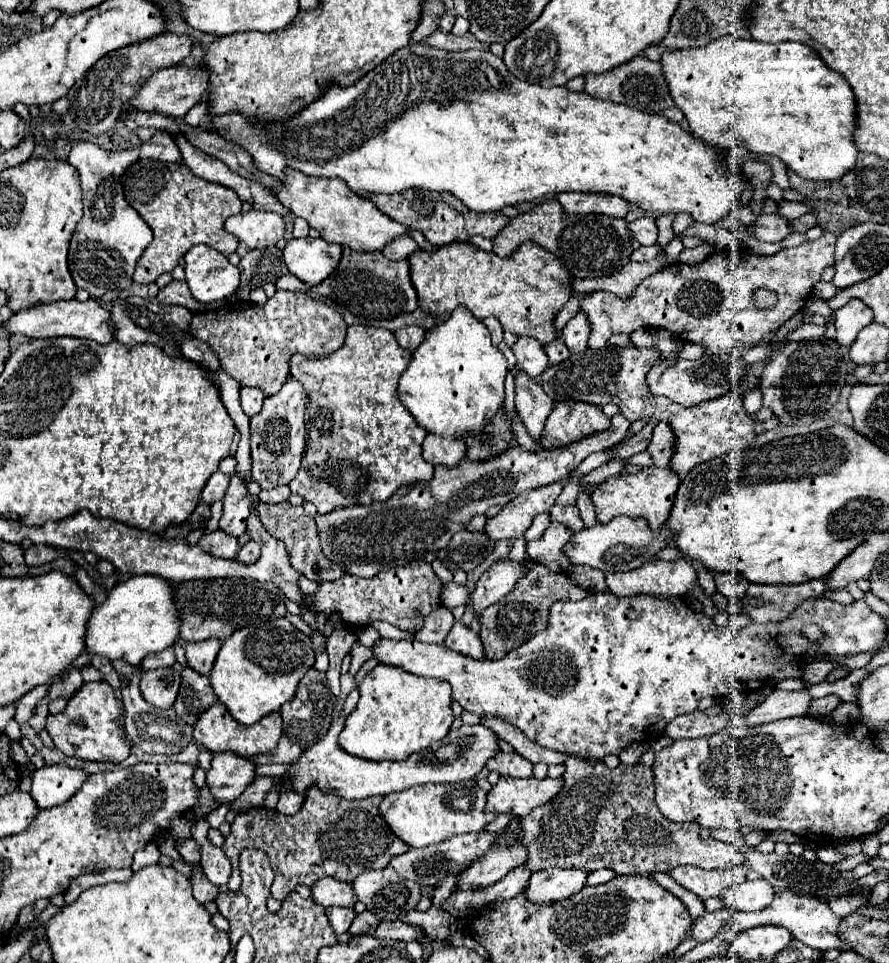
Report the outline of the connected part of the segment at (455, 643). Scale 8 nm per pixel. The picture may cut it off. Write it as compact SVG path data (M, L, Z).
M455 623L453 629L449 631L445 645L457 653L463 653L467 657L473 659L483 659L483 647L481 647L481 639L475 631L471 631L467 625L463 623Z

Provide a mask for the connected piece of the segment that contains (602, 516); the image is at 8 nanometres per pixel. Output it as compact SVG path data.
M645 467L645 469L641 469L641 473L619 475L619 477L611 477L607 481L603 481L591 495L591 501L595 505L599 523L609 523L617 515L627 515L627 517L635 517L635 519L645 519L647 525L651 527L651 531L657 533L657 529L663 527L663 523L669 517L677 487L679 487L679 477L669 467L667 469Z

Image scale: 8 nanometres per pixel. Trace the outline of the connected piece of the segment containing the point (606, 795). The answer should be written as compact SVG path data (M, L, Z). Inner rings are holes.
M569 757L565 761L565 767L567 767L567 771L563 775L565 785L559 791L559 795L553 797L549 803L537 807L535 811L531 811L527 817L519 819L521 825L523 825L523 837L521 837L521 841L529 849L529 859L527 859L525 865L531 871L541 871L541 869L549 869L549 867L577 867L577 869L585 869L585 871L595 871L595 869L609 867L617 875L651 875L655 871L669 873L677 865L695 865L695 867L701 867L701 869L733 869L733 867L739 867L739 865L745 863L745 855L739 849L735 849L733 845L723 843L723 841L715 841L715 839L707 839L707 841L701 839L697 823L673 823L673 821L669 821L669 819L665 819L661 815L661 811L655 805L655 787L653 787L653 771L651 771L651 767L643 767L639 763L635 763L635 765L619 763L619 767L609 769L603 761L583 761L583 759L577 759L577 757Z

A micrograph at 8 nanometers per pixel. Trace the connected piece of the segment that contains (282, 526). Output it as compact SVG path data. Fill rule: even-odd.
M285 501L285 503L277 503L277 505L259 503L257 509L259 509L259 517L261 517L261 523L265 525L265 529L273 537L277 537L285 543L285 549L289 551L289 561L293 563L295 571L299 571L301 575L305 575L307 579L313 579L317 583L335 581L343 575L343 569L333 567L331 561L323 555L319 535L317 535L317 529L315 529L315 521L305 513L303 507L295 507L289 501Z

